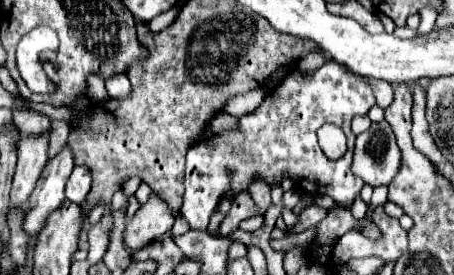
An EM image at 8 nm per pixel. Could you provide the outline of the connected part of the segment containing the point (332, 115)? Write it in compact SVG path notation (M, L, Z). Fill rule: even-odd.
M330 59L328 65L322 65L316 73L288 73L252 113L238 117L234 129L214 133L190 147L186 155L186 193L180 213L188 219L192 229L206 231L210 215L218 211L224 197L234 201L236 195L248 191L254 179L274 187L280 185L284 177L298 183L304 181L310 193L328 195L336 203L350 205L364 185L364 181L350 169L356 139L350 131L350 121L354 115L366 115L374 105L376 97L366 79L348 73L346 67L334 63L334 59ZM324 123L334 123L348 139L348 151L336 161L328 159L318 145L316 131Z

